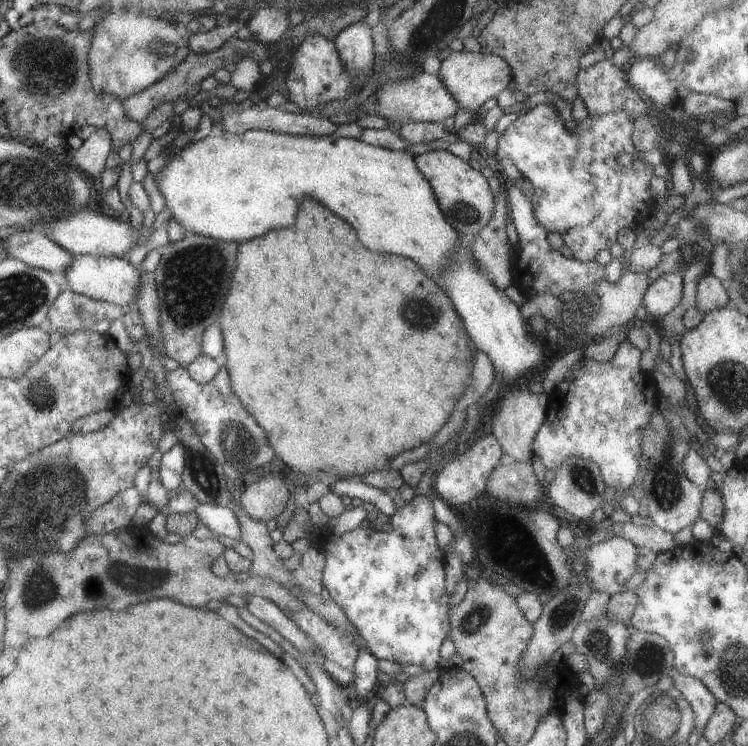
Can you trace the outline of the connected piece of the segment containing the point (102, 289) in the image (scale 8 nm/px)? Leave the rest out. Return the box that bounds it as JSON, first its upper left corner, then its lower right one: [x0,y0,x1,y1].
[63,255,140,310]

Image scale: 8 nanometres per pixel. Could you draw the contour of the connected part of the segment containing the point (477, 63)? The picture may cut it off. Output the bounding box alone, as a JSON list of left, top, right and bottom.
[436,51,512,115]

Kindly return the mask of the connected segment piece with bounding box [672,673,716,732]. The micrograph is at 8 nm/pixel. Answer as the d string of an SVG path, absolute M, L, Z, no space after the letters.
M675 674L672 678L675 687L681 696L690 704L694 716L694 728L703 730L714 709L716 700L713 695L696 678Z

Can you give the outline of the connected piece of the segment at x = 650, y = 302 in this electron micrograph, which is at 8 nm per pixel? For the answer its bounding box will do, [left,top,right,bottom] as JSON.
[642,270,682,321]

